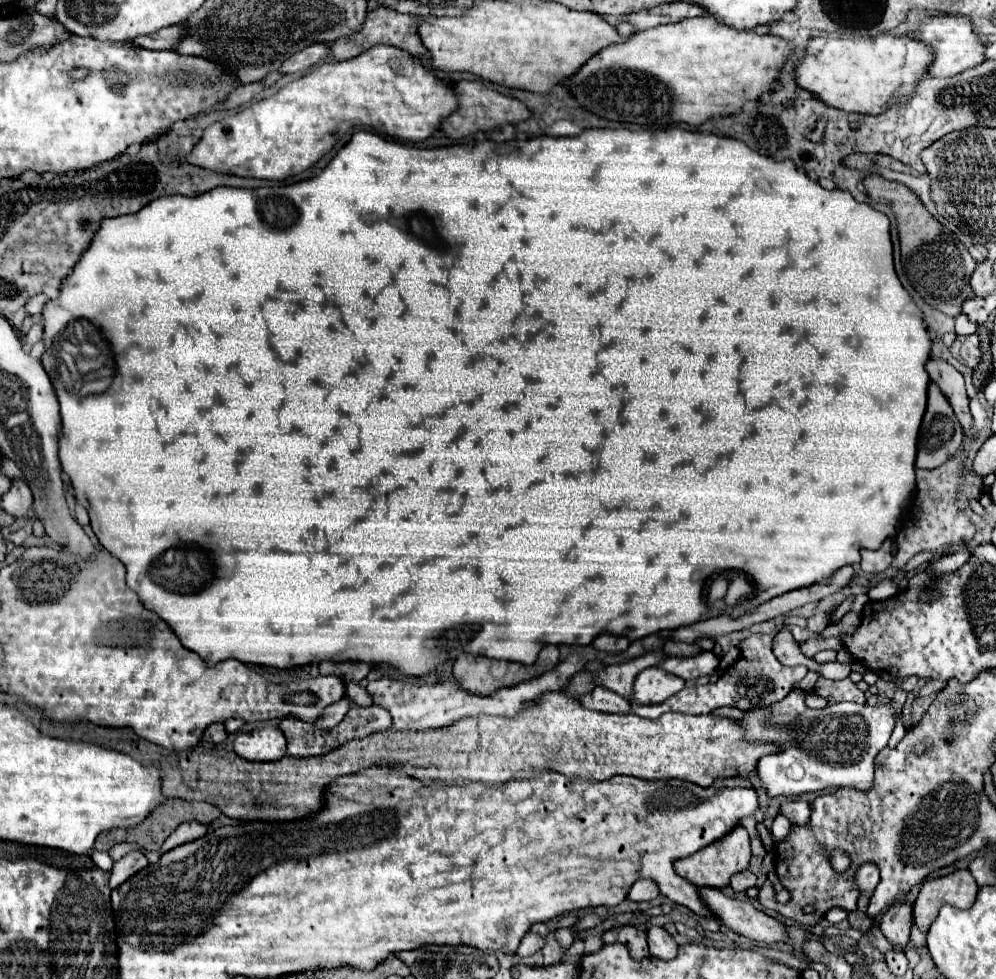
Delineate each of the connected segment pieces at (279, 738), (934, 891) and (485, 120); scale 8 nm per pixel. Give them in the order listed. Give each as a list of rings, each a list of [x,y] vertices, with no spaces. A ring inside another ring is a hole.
[[[276,725],[238,733],[234,751],[248,761],[278,761],[286,755],[286,739]]]
[[[956,869],[950,875],[924,881],[914,903],[914,923],[920,931],[928,931],[944,903],[958,909],[968,909],[972,907],[976,893],[978,885],[968,869]]]
[[[460,81],[454,85],[454,91],[458,95],[458,103],[460,107],[442,123],[442,131],[452,137],[452,139],[460,139],[460,137],[468,137],[472,133],[478,131],[490,131],[490,129],[500,129],[504,125],[516,125],[524,119],[530,117],[530,111],[526,107],[524,113],[524,103],[512,97],[506,97],[490,87],[486,87],[480,81]]]

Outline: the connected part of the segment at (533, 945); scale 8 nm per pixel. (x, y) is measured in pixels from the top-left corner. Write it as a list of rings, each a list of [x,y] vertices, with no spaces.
[[[528,931],[524,935],[524,939],[520,941],[520,947],[516,949],[516,955],[518,957],[528,957],[528,955],[534,955],[538,949],[542,949],[546,945],[546,937],[542,935],[536,935],[532,931]]]

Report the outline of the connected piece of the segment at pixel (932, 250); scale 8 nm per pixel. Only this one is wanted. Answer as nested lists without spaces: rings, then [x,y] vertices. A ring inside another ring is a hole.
[[[868,175],[864,177],[864,187],[870,199],[874,201],[882,201],[882,203],[890,203],[894,215],[896,215],[896,225],[898,225],[898,233],[900,233],[900,253],[902,253],[902,267],[908,275],[910,285],[920,293],[920,297],[934,309],[942,311],[944,315],[950,317],[958,317],[962,303],[966,299],[972,299],[974,293],[970,289],[970,277],[974,273],[976,261],[970,257],[968,249],[948,237],[940,237],[942,235],[942,225],[940,221],[936,221],[926,207],[922,207],[920,199],[904,185],[888,181],[880,175]]]

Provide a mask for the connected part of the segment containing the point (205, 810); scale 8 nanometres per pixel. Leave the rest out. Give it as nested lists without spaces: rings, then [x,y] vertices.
[[[166,799],[166,803],[162,803],[160,807],[156,807],[156,811],[152,811],[148,815],[148,819],[144,819],[144,823],[136,825],[136,827],[128,827],[128,829],[112,829],[112,831],[102,831],[96,837],[94,849],[96,851],[108,851],[112,845],[116,843],[136,843],[138,847],[146,849],[146,851],[158,851],[162,847],[162,843],[166,841],[166,837],[180,825],[186,821],[200,821],[200,823],[212,823],[222,815],[222,811],[210,803],[202,803],[202,801],[186,801],[186,799]]]

